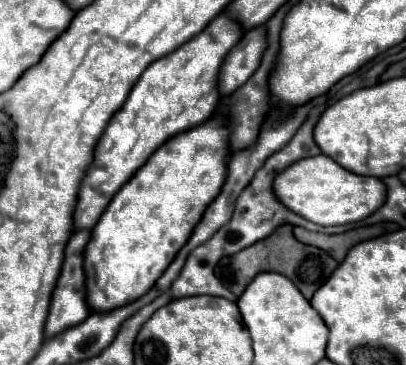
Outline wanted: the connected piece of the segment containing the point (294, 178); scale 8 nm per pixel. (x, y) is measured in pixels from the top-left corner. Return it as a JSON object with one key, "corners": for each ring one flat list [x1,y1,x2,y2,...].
{"corners":[[326,155,306,157,298,163,286,167,286,171,278,173,274,179,274,195,276,199,294,211,296,215,316,223,316,225,346,225,356,223,372,215,386,199,386,187,380,179,358,177,344,167,340,167,334,159,326,159]]}

